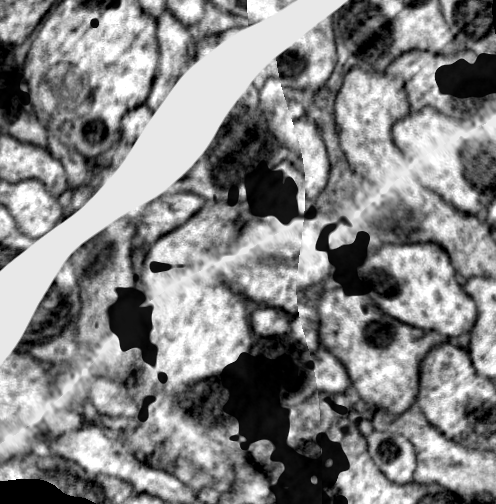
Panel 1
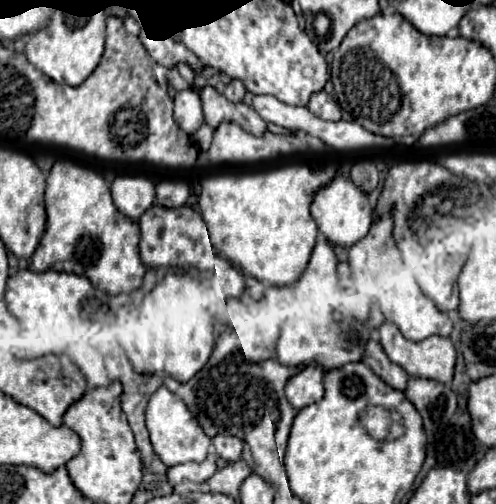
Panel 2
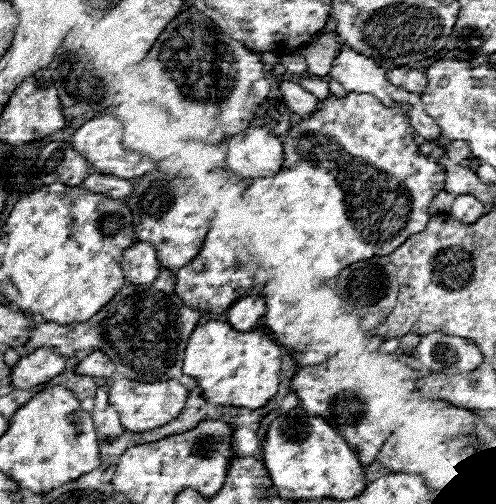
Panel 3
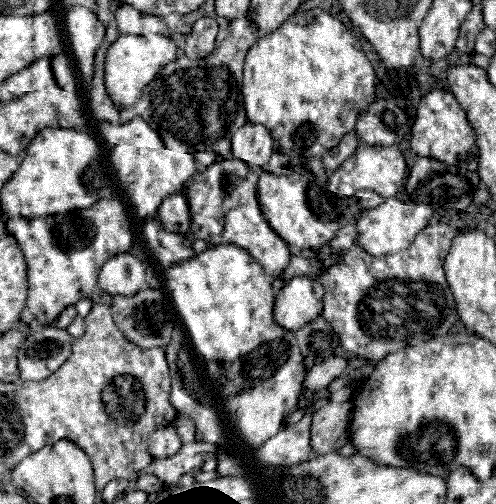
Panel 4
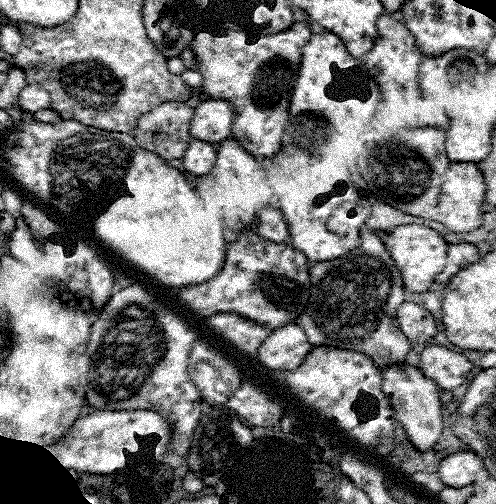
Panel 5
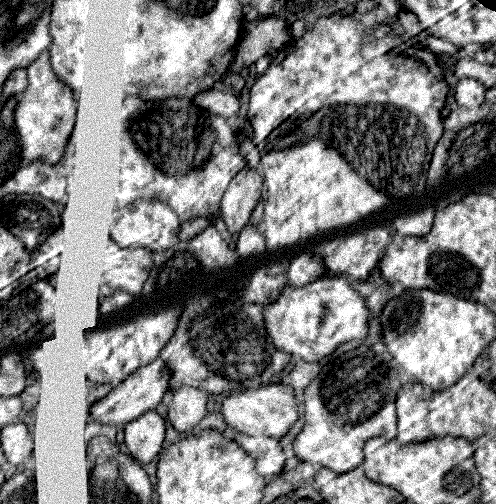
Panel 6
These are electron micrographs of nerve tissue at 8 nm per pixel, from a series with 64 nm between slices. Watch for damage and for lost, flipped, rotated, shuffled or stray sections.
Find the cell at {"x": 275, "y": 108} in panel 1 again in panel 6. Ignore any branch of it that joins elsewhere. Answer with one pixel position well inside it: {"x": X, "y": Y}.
{"x": 268, "y": 410}

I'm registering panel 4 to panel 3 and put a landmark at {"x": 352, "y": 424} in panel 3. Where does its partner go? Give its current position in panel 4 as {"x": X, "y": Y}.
{"x": 61, "y": 228}

